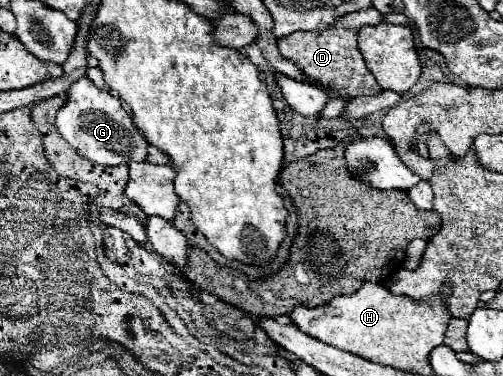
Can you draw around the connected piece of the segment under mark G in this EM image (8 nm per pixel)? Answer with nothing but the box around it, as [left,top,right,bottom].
[55,79,147,165]

